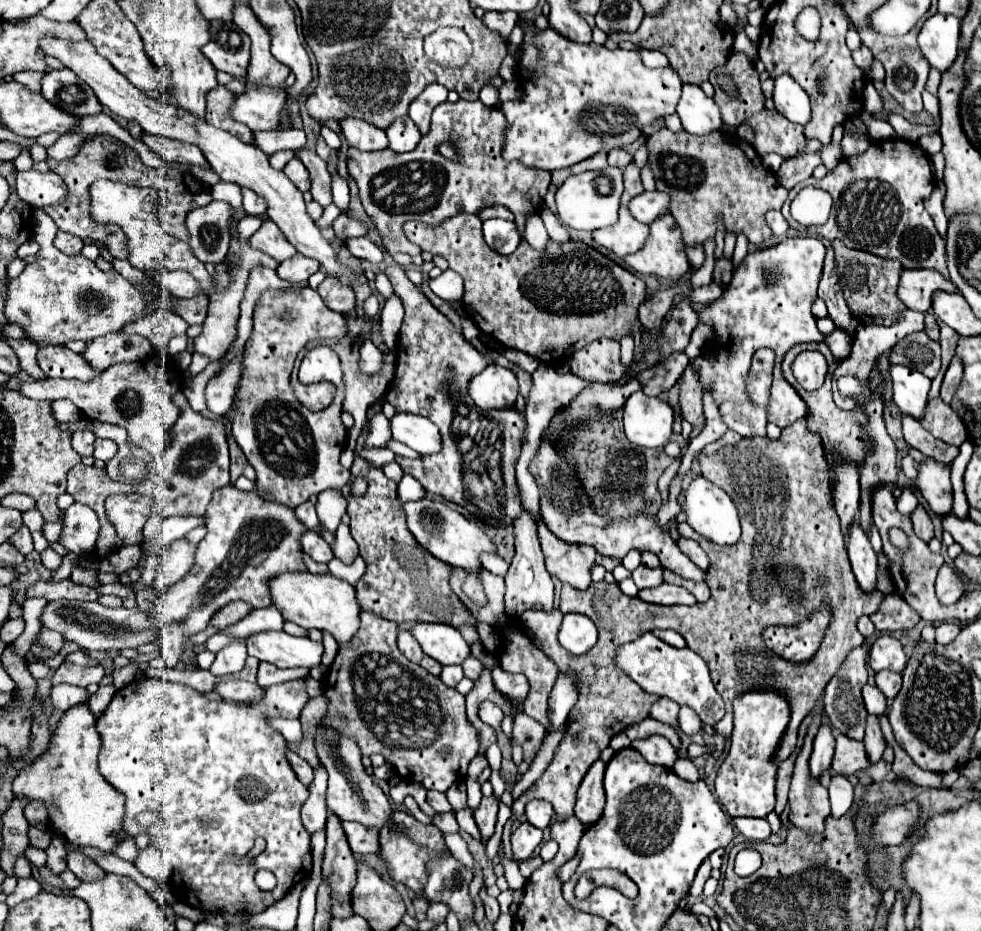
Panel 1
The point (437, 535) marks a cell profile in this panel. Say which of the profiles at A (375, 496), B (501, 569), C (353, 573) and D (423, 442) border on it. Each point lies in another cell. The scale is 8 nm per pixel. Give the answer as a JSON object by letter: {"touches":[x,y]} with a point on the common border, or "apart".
{"A":{"touches":[418,541]},"B":{"touches":[482,559]},"C":"apart","D":"apart"}

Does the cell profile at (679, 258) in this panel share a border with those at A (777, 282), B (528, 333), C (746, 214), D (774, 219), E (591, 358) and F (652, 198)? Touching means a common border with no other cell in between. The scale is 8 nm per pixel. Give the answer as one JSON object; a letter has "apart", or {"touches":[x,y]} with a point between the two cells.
{"A":"apart","B":{"touches":[634,272]},"C":{"touches":[679,227]},"D":"apart","E":"apart","F":{"touches":[659,217]}}

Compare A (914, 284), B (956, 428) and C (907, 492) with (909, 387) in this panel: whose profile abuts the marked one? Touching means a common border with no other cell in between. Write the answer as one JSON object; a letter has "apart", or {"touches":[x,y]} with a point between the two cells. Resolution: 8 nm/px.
{"A":"apart","B":{"touches":[924,412]},"C":"apart"}

